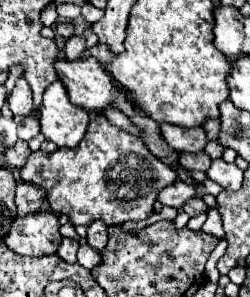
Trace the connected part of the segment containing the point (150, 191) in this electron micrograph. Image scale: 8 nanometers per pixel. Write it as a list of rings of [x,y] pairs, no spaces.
[[[96,115],[96,117],[92,117],[92,121],[88,125],[86,137],[82,139],[82,143],[76,149],[62,147],[54,153],[44,153],[44,151],[32,153],[26,161],[26,165],[20,169],[20,179],[24,183],[32,183],[32,185],[46,189],[52,211],[56,215],[60,215],[60,213],[68,215],[74,227],[90,225],[96,219],[104,221],[106,225],[120,225],[124,221],[138,221],[138,219],[150,217],[158,191],[162,187],[174,183],[176,171],[170,169],[168,165],[164,165],[160,159],[156,159],[146,149],[146,145],[142,143],[140,137],[134,137],[128,131],[114,127],[104,115]]]

